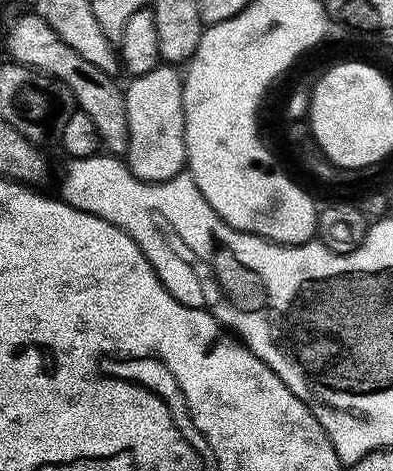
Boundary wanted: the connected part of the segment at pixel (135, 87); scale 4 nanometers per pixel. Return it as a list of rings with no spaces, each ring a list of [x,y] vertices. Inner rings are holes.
[[[163,62],[149,70],[149,74],[134,77],[130,83],[125,88],[129,114],[129,146],[125,163],[138,180],[147,184],[165,182],[187,168],[187,139],[183,137],[183,76],[178,67]]]

